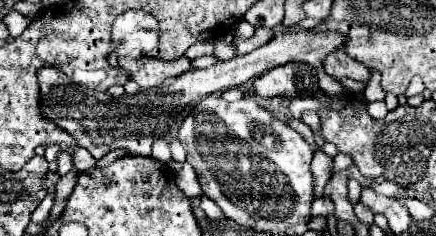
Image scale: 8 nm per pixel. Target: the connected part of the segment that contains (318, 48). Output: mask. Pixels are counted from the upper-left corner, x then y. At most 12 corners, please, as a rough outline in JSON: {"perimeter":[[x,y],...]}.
{"perimeter":[[281,33],[247,55],[119,99],[39,71],[39,111],[95,159],[151,155],[199,99],[291,63],[323,71],[343,35]]}

